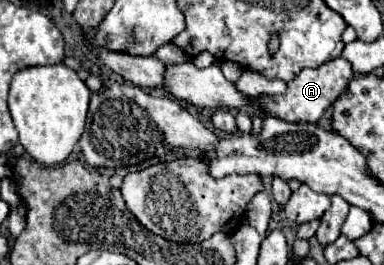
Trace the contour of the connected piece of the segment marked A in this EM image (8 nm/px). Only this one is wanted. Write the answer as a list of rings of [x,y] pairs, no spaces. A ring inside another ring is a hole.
[[[335,58],[329,60],[329,64],[321,64],[315,70],[301,70],[289,84],[285,94],[281,96],[271,96],[265,94],[257,100],[257,110],[259,114],[255,114],[253,120],[253,134],[257,134],[261,130],[261,122],[263,122],[263,114],[271,114],[275,118],[281,118],[285,122],[293,122],[293,124],[317,124],[319,118],[325,114],[325,110],[333,104],[333,100],[345,90],[347,82],[355,76],[351,64],[345,58]]]

